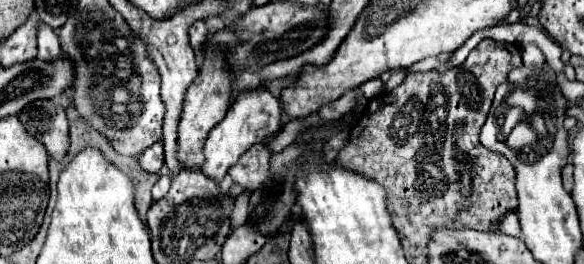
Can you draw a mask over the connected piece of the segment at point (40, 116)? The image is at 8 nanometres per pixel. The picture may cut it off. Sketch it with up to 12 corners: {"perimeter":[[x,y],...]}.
{"perimeter":[[52,99],[20,111],[54,161],[68,153],[66,113]]}

